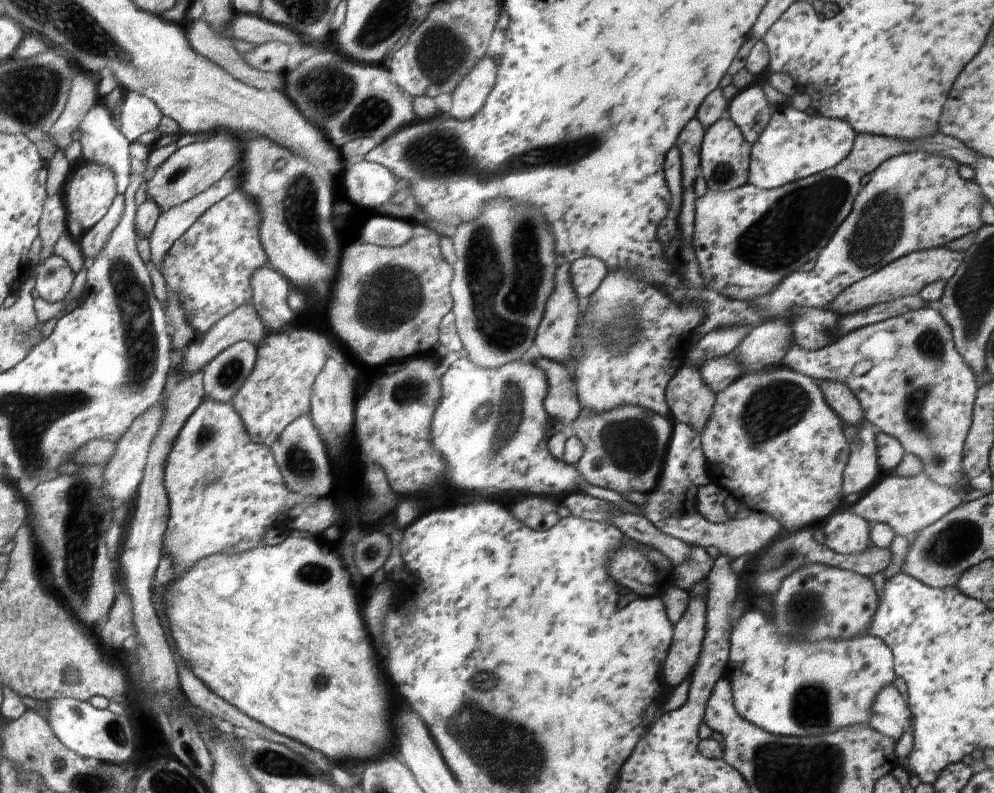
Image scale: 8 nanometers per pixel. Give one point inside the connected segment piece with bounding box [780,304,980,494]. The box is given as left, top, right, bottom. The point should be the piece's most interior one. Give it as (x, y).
(918, 389)

